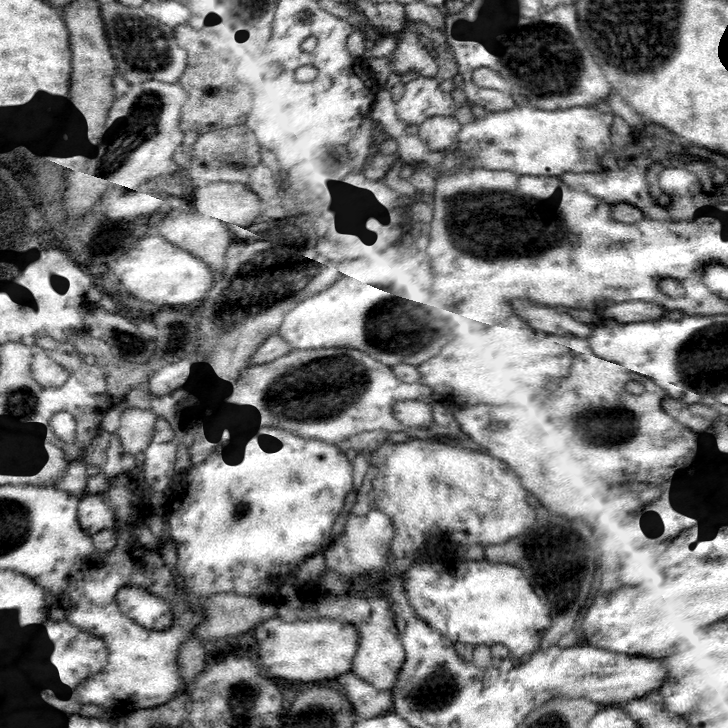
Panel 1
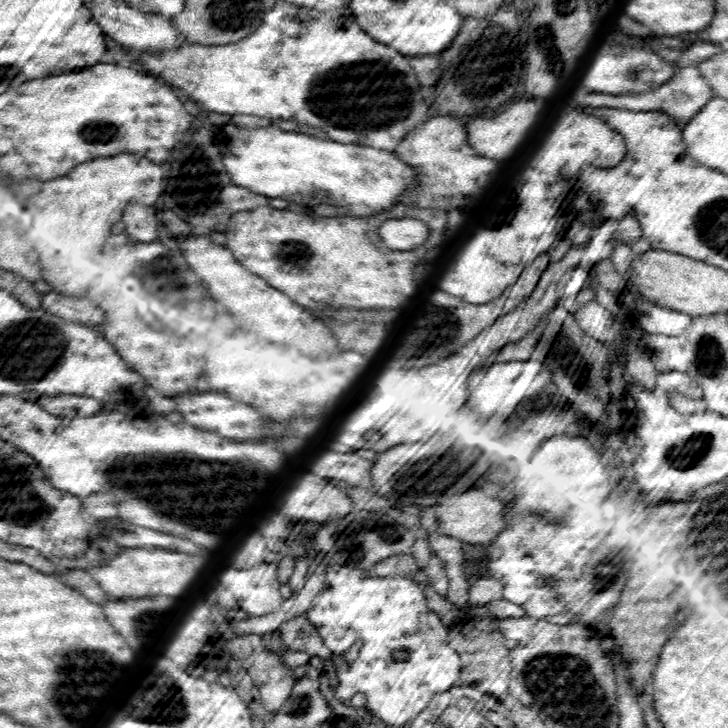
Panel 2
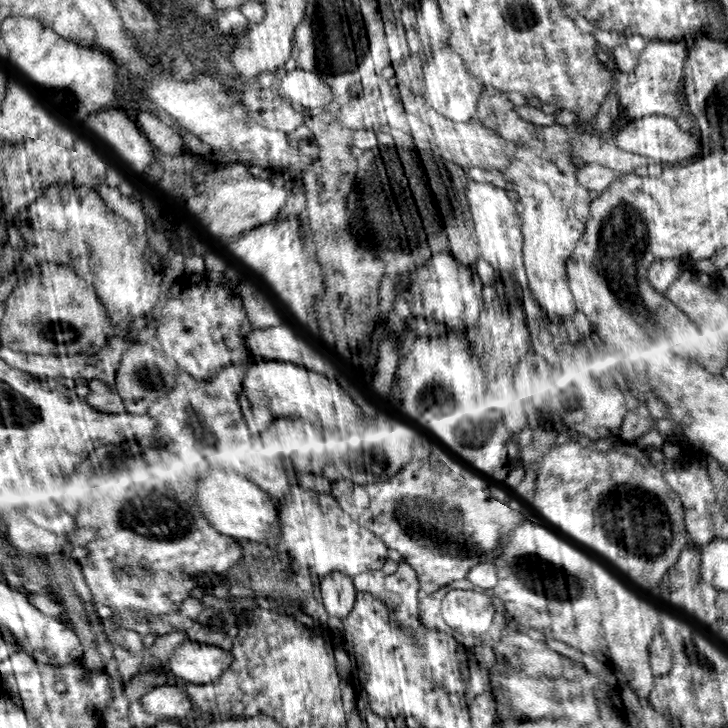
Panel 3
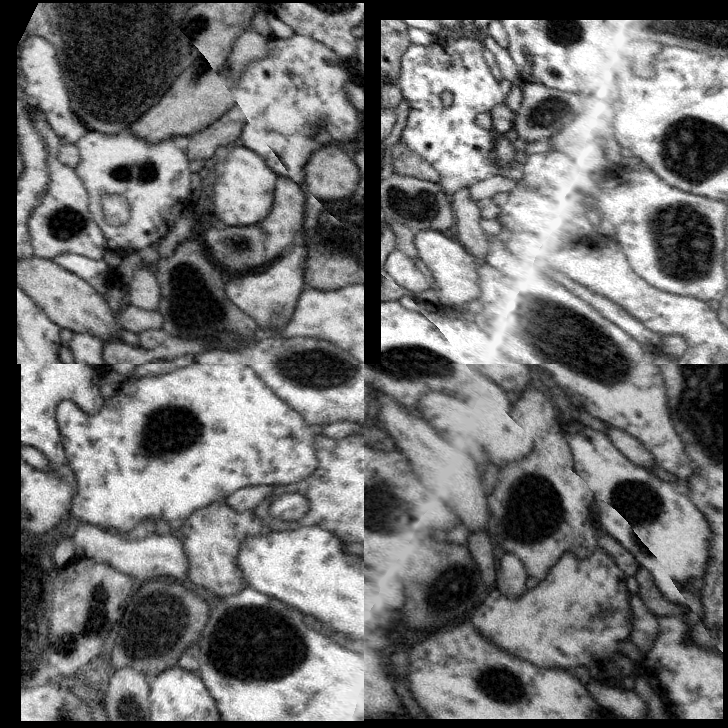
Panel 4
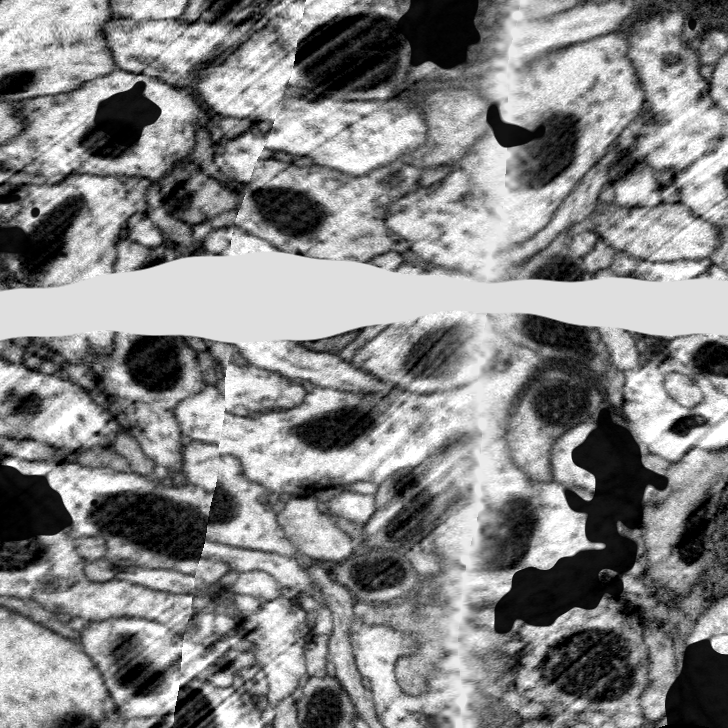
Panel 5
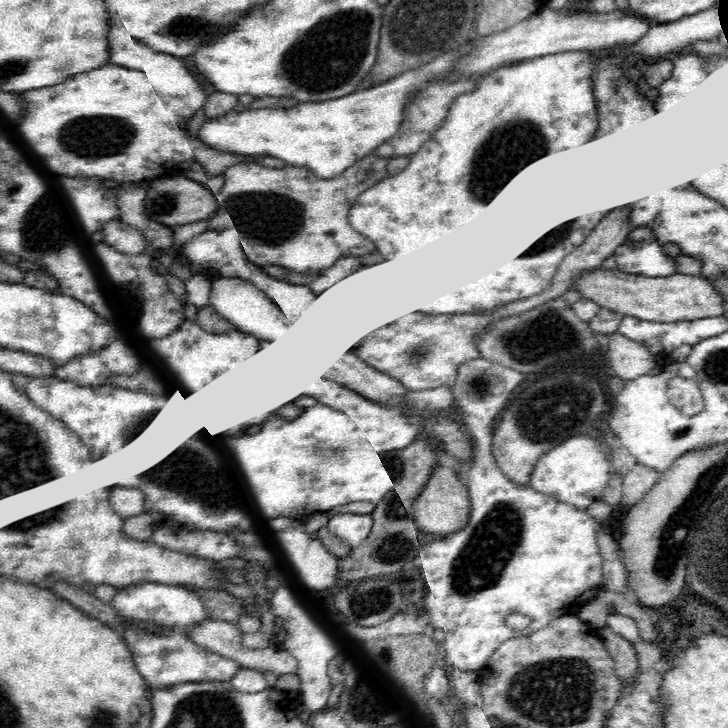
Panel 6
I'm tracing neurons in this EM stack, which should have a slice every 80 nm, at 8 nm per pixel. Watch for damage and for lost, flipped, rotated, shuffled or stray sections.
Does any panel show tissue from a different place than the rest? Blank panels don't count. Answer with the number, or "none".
3

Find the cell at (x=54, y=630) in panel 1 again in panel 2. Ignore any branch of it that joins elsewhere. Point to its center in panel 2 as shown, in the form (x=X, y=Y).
(x=686, y=93)

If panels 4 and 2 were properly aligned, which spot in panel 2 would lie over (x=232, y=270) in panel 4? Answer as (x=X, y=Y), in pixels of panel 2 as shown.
(x=541, y=392)

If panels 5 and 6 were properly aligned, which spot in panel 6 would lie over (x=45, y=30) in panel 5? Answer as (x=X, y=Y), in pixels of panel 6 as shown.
(x=27, y=22)

